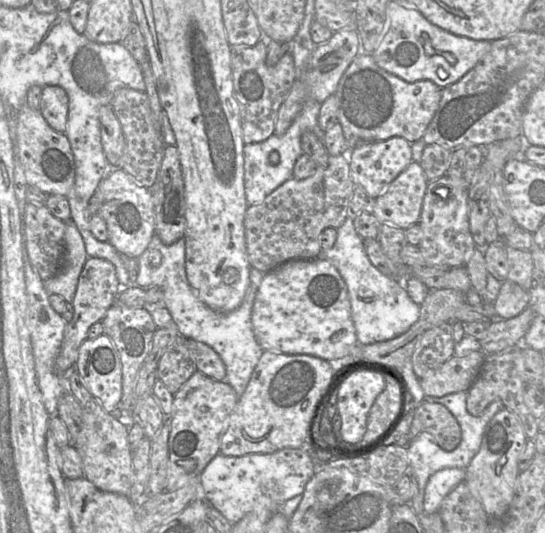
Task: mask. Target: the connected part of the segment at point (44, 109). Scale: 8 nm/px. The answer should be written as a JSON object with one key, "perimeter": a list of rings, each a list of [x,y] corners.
{"perimeter":[[[43,87],[39,110],[52,129],[60,133],[66,131],[69,97],[62,87]]]}

